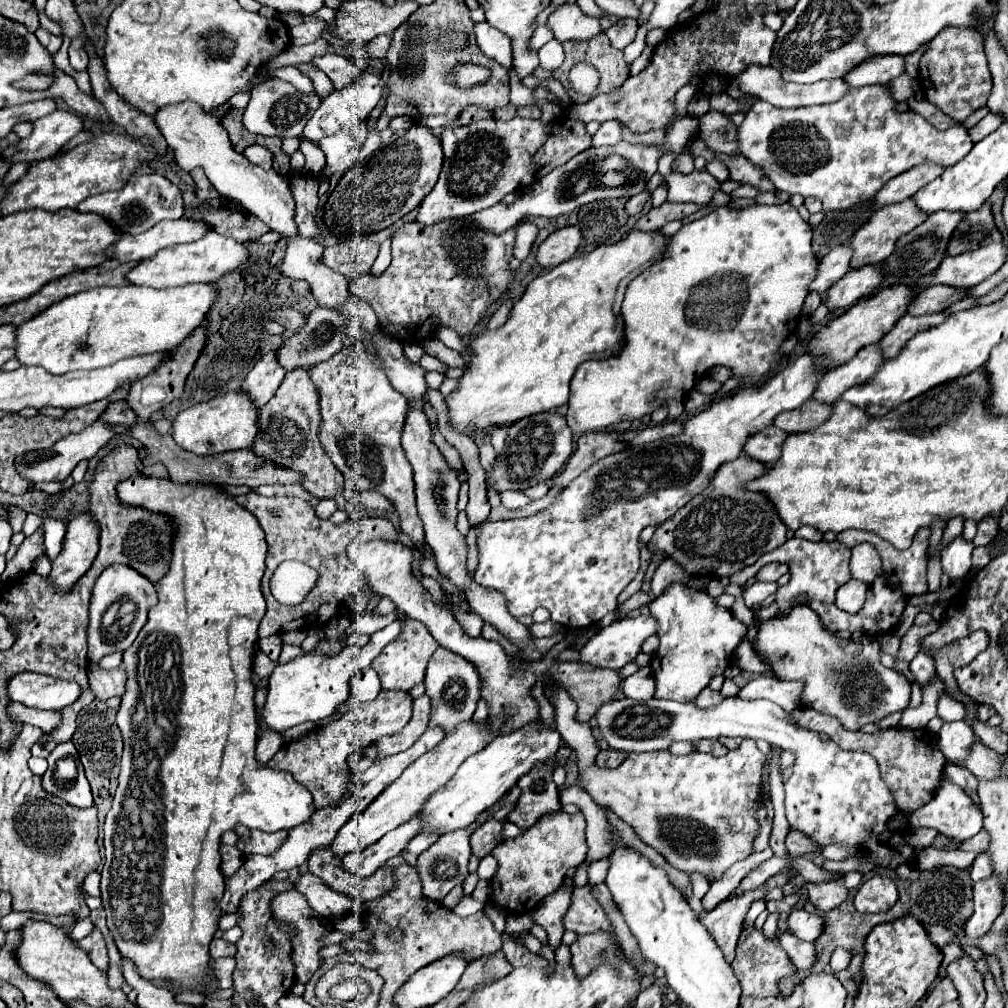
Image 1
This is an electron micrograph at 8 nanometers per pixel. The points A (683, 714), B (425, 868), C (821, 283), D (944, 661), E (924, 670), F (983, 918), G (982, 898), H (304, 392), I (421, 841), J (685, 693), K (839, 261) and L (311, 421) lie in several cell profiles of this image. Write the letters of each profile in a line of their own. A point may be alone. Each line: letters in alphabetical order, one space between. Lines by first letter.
A
B
C K
D
E
F G
H L
I
J

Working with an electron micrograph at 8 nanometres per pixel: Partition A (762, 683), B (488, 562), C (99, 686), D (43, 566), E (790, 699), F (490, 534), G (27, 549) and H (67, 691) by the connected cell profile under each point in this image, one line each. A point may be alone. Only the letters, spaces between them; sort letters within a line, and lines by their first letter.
A E
B F
C
D
G
H

